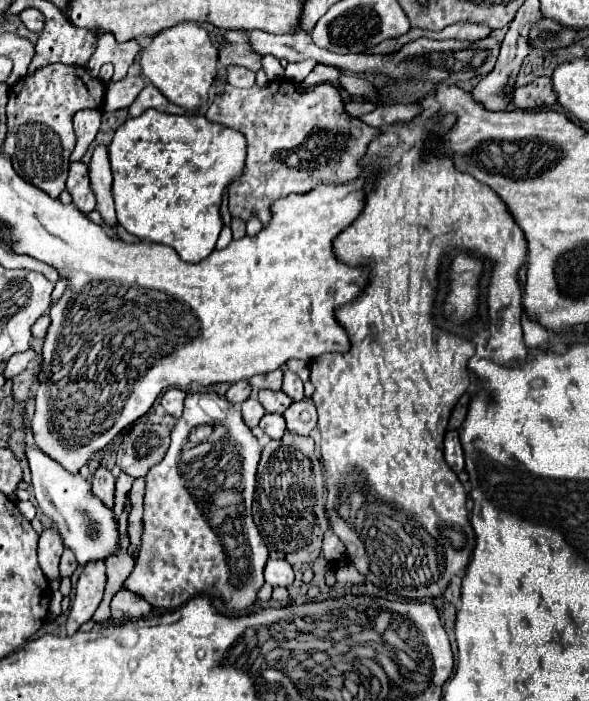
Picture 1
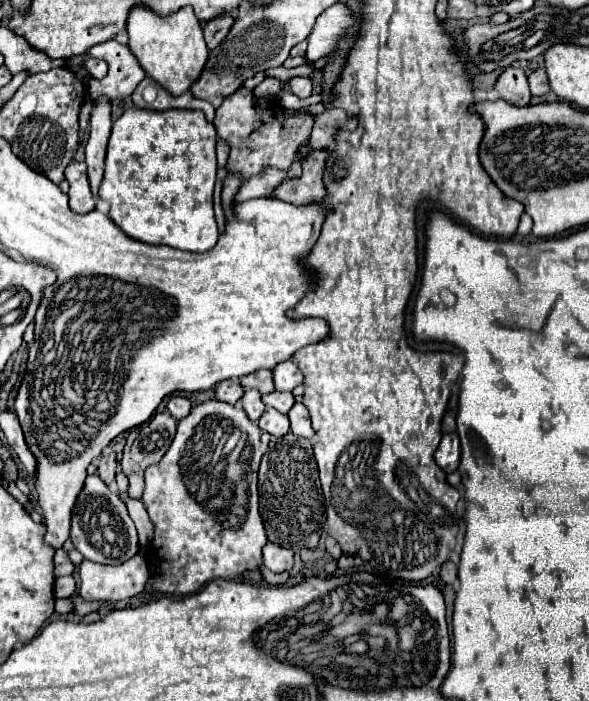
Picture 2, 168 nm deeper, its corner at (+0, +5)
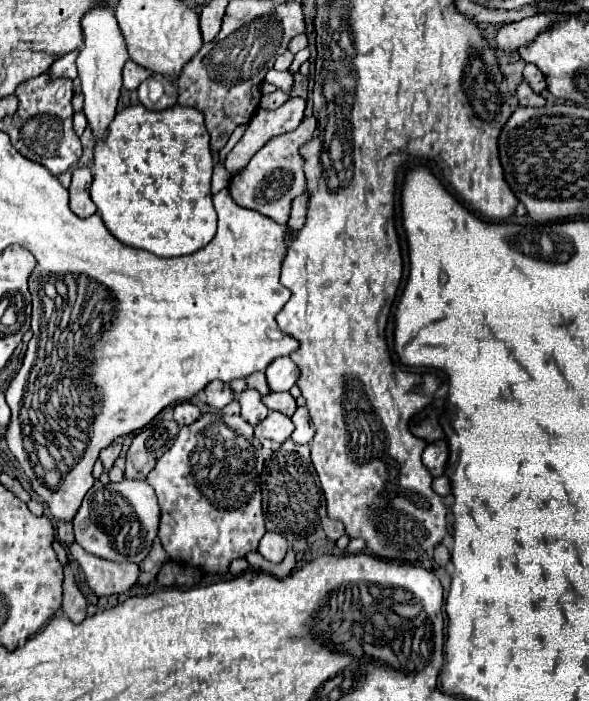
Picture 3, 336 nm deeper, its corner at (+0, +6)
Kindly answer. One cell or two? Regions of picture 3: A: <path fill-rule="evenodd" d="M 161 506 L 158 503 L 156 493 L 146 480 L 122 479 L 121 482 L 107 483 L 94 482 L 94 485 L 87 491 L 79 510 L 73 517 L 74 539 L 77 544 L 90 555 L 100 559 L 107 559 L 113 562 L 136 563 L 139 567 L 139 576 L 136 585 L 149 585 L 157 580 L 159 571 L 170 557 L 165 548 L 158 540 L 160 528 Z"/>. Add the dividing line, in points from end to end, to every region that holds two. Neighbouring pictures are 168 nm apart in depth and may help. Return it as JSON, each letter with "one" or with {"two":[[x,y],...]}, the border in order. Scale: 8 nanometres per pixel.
{"A":{"two":[[156,538],[144,559],[137,563]]}}

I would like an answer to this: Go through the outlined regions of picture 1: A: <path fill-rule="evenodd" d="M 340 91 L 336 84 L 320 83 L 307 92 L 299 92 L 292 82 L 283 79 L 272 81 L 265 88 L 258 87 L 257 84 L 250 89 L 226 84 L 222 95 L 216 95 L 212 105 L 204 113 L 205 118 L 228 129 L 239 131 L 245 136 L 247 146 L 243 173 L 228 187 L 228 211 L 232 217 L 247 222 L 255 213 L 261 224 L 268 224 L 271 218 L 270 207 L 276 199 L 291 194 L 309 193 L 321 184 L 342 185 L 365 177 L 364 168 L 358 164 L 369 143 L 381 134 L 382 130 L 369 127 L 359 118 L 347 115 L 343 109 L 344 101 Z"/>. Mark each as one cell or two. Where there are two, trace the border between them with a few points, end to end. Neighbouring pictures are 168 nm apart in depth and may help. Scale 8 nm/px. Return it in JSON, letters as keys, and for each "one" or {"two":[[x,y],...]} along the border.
{"A":"one"}

